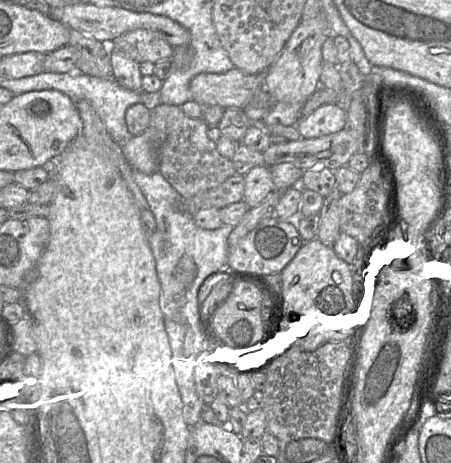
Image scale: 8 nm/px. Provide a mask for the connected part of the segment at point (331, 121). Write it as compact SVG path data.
M322 105L305 118L300 118L296 127L305 139L317 138L341 131L347 122L342 105Z

